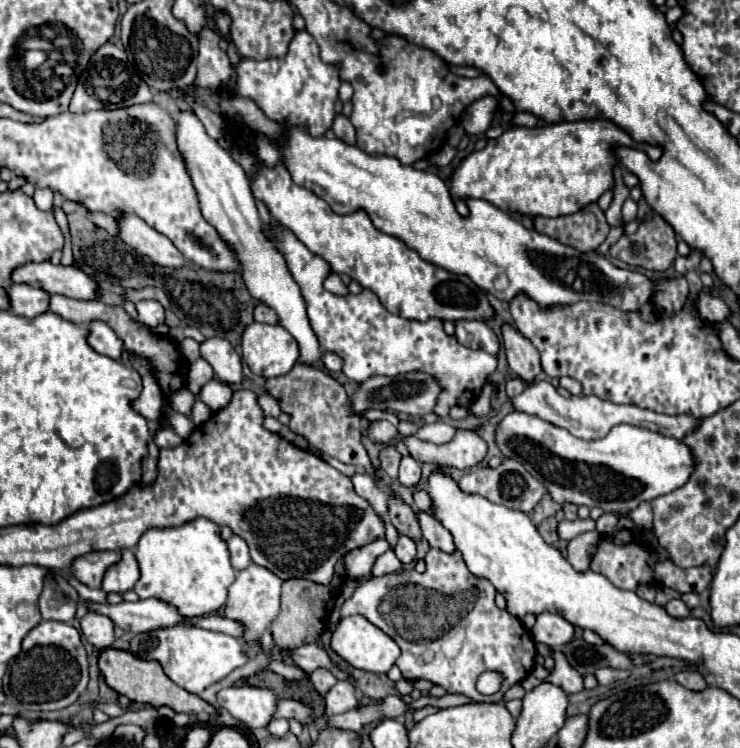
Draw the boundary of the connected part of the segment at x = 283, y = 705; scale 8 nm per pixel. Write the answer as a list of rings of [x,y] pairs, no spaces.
[[[279,699],[273,719],[279,719],[279,717],[285,717],[285,719],[295,717],[303,725],[307,725],[311,721],[311,709],[299,701],[293,701],[293,699]]]

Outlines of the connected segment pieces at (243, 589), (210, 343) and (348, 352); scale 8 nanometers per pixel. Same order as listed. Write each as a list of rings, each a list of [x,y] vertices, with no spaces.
[[[251,563],[249,567],[245,567],[245,571],[237,571],[237,579],[229,587],[229,599],[227,599],[227,607],[225,607],[225,617],[237,619],[247,627],[243,645],[245,645],[249,657],[253,657],[259,651],[257,639],[261,639],[263,631],[271,625],[271,621],[279,613],[281,583],[283,581],[277,575],[273,575],[267,567],[257,567],[257,563]]]
[[[209,337],[201,343],[201,357],[213,367],[215,375],[229,385],[241,381],[241,357],[235,353],[233,345],[227,339]]]
[[[273,227],[271,237],[275,239],[279,251],[285,255],[287,267],[301,287],[301,293],[307,301],[307,315],[321,347],[343,357],[343,373],[349,379],[363,383],[377,375],[425,371],[437,377],[445,387],[445,399],[439,399],[437,407],[439,417],[447,417],[453,405],[469,407],[475,403],[489,373],[493,373],[497,367],[495,355],[489,355],[483,349],[473,351],[469,347],[463,347],[455,337],[443,331],[443,323],[439,319],[429,319],[423,323],[389,313],[377,295],[369,289],[363,289],[359,295],[345,297],[325,291],[323,279],[329,273],[329,265],[283,227]]]

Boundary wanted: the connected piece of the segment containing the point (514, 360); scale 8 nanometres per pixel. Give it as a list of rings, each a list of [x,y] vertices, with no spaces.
[[[503,323],[501,331],[511,371],[525,381],[533,381],[541,373],[541,359],[537,347],[533,347],[533,343],[509,323]]]

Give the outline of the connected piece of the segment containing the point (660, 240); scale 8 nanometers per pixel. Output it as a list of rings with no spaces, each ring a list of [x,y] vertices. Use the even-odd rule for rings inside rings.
[[[655,215],[649,223],[641,223],[633,235],[621,235],[609,255],[633,267],[665,271],[677,255],[675,231],[661,215]]]

